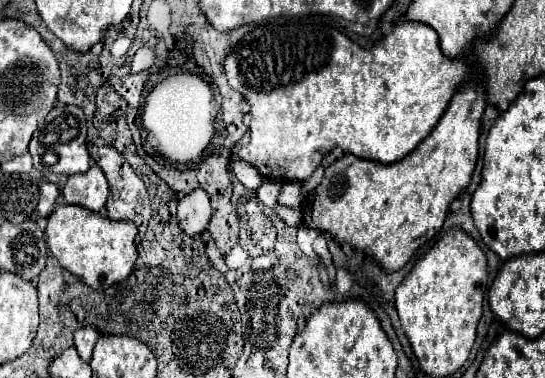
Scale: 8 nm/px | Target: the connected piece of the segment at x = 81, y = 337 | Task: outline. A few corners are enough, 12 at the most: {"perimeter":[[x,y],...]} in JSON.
{"perimeter":[[92,326],[74,332],[74,346],[90,362],[98,330]]}

